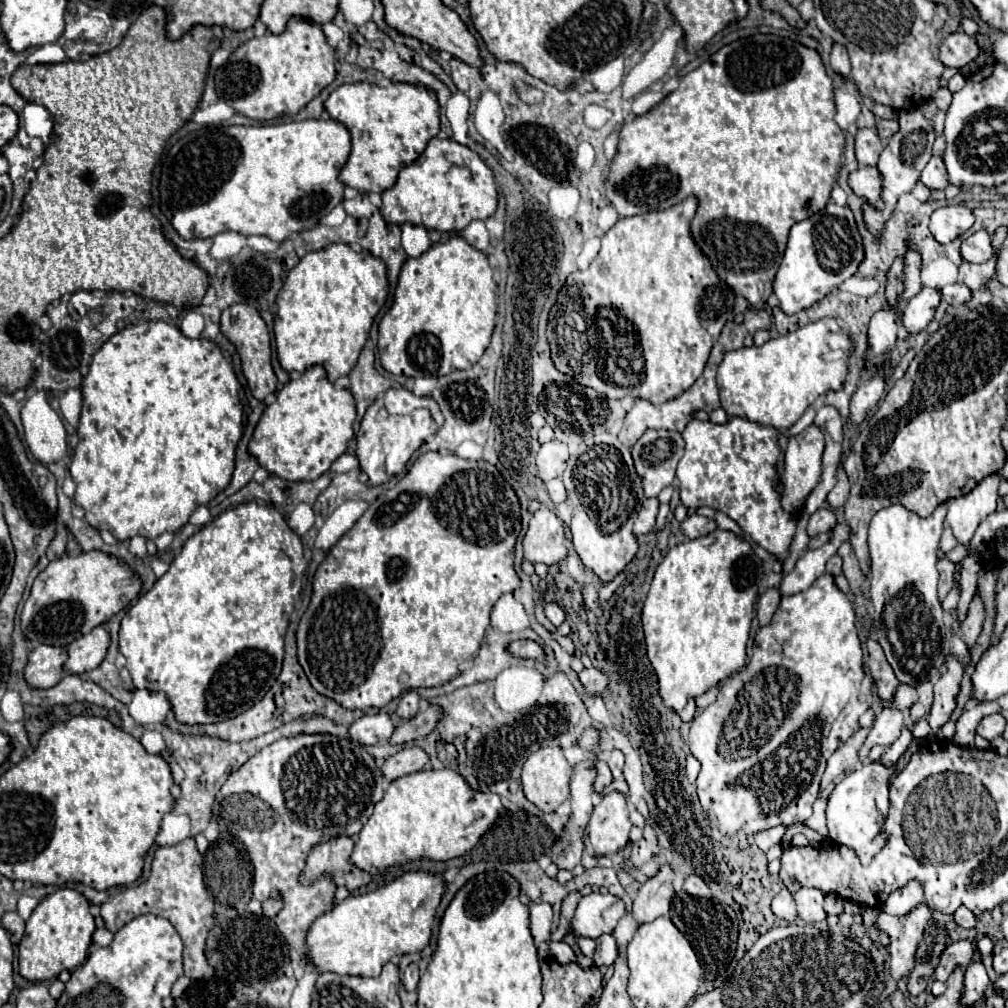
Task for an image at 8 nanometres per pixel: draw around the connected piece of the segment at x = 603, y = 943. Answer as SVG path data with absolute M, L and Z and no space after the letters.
M601 935L597 939L597 949L595 949L595 965L601 967L601 965L613 965L615 959L617 959L617 943L615 943L615 937L613 935Z

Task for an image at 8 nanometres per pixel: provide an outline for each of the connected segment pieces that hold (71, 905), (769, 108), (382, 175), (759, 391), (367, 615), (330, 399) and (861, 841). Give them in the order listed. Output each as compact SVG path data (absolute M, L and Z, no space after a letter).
M57 889L47 895L27 919L27 929L19 941L19 973L27 981L53 981L67 969L73 971L87 959L91 935L95 931L89 901L73 889Z
M757 33L753 37L733 41L733 43L725 45L723 49L719 49L715 55L711 55L711 59L705 61L701 67L687 73L681 79L679 87L673 93L669 93L657 107L653 107L645 115L635 117L631 123L623 123L623 127L619 131L617 155L613 159L613 163L609 165L603 193L609 199L611 207L619 213L619 217L633 217L633 215L649 213L655 209L669 209L671 205L677 205L685 197L695 195L699 201L699 207L697 207L697 213L691 221L693 241L697 243L701 253L711 261L711 267L715 269L717 277L721 281L725 281L733 289L735 295L745 297L751 303L751 307L763 309L767 297L773 293L775 271L783 259L783 251L787 245L787 235L789 235L791 225L821 211L827 205L829 195L831 195L831 185L837 179L837 165L841 161L845 135L843 135L843 129L833 121L833 115L835 115L833 83L831 83L829 75L825 73L825 67L823 67L817 51L813 51L797 41L783 39L779 35Z
M351 83L337 87L323 103L331 119L343 123L351 135L351 155L339 173L339 181L359 193L383 193L395 185L399 171L411 165L427 147L427 143L439 133L439 105L435 93L423 87L411 87L409 83L391 83L389 87L377 87L373 83Z
M823 317L793 333L769 339L761 347L753 345L729 351L717 369L721 407L729 417L743 417L785 431L799 421L819 395L843 387L849 351L849 335L831 317Z
M423 453L411 465L407 475L389 491L379 495L361 519L329 549L325 561L319 565L313 577L313 595L311 603L305 609L299 627L297 627L297 657L299 663L313 685L313 689L345 709L367 711L371 707L385 707L391 699L397 699L401 693L417 687L437 687L451 681L457 675L457 667L465 665L479 651L483 633L489 627L489 611L495 605L495 599L503 593L511 593L519 587L519 577L513 569L513 547L521 531L521 509L515 491L505 485L499 477L499 471L487 461L467 461L457 455L439 455Z
M309 367L299 379L289 381L279 393L273 405L267 405L255 431L249 441L249 453L257 459L257 463L269 473L287 479L287 481L311 481L329 471L331 463L347 451L347 443L353 439L353 421L355 421L355 403L351 403L351 395L347 389L335 389L327 379L323 367Z
M883 761L863 763L837 781L827 799L829 839L853 847L863 865L871 861L871 855L875 855L875 851L883 847L883 839L887 839L887 835L881 833L881 827L889 809L889 777L893 771L895 765L885 765Z

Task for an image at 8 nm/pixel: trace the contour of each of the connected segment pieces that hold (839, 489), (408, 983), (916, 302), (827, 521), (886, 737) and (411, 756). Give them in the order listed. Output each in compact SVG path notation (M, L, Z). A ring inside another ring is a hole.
M839 467L839 469L837 469L837 483L835 483L835 487L829 491L827 503L829 503L833 509L843 507L847 495L849 495L849 481L847 481L847 475L845 475L843 467Z
M409 963L403 973L403 985L407 991L415 991L417 983L419 983L419 967L417 963Z
M923 287L923 291L915 295L911 303L907 303L907 311L903 311L903 327L907 329L909 335L915 335L927 329L927 325L931 323L935 315L939 299L941 299L939 291Z
M819 509L815 511L811 517L809 517L809 523L807 523L807 535L809 537L815 537L823 531L829 531L835 527L835 515L829 511L829 509Z
M885 707L877 717L875 717L875 723L869 731L869 737L863 745L863 751L861 751L861 759L867 755L867 751L873 747L873 745L883 745L883 747L889 747L891 743L895 743L899 739L899 733L905 725L905 713L895 709L895 707Z
M407 747L401 749L399 753L395 753L393 757L389 757L383 767L381 773L387 781L395 781L407 773L417 773L421 769L425 769L427 765L427 755L423 755L423 751L419 751L419 747Z

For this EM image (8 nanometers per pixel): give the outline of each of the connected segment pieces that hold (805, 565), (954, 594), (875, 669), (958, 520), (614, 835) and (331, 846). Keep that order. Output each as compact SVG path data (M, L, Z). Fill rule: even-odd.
M839 523L835 529L833 529L833 535L831 539L819 547L819 549L807 549L795 563L793 571L783 575L781 579L781 585L779 585L779 591L781 595L795 595L795 593L801 593L805 591L807 587L811 587L811 583L825 573L825 563L831 555L837 553L839 545L843 543L843 539L849 537L849 527L847 523Z
M954 580L953 588L947 594L945 599L943 599L943 601L941 602L942 608L944 609L945 612L949 613L952 609L956 608L960 595L961 595L960 585L958 584L957 587L955 587Z
M873 637L867 639L867 649L869 649L869 655L871 655L869 669L871 669L871 675L875 679L877 693L879 693L881 699L893 701L893 693L895 693L895 687L899 685L899 681L897 681L891 665L887 663L881 645Z
M993 473L985 477L983 481L979 481L975 489L969 491L967 495L961 495L949 501L947 519L951 519L951 529L957 543L961 545L969 543L979 523L987 515L995 513L995 503L999 499L997 489L999 489L1001 479L1003 477L999 473Z
M619 791L605 795L595 807L587 823L589 847L595 855L617 853L629 841L629 809L627 799Z
M339 835L325 843L315 845L307 855L305 869L299 875L299 883L311 885L321 875L329 875L337 887L343 885L349 891L367 885L371 881L371 875L349 863L351 851L353 851L353 839L347 835Z

